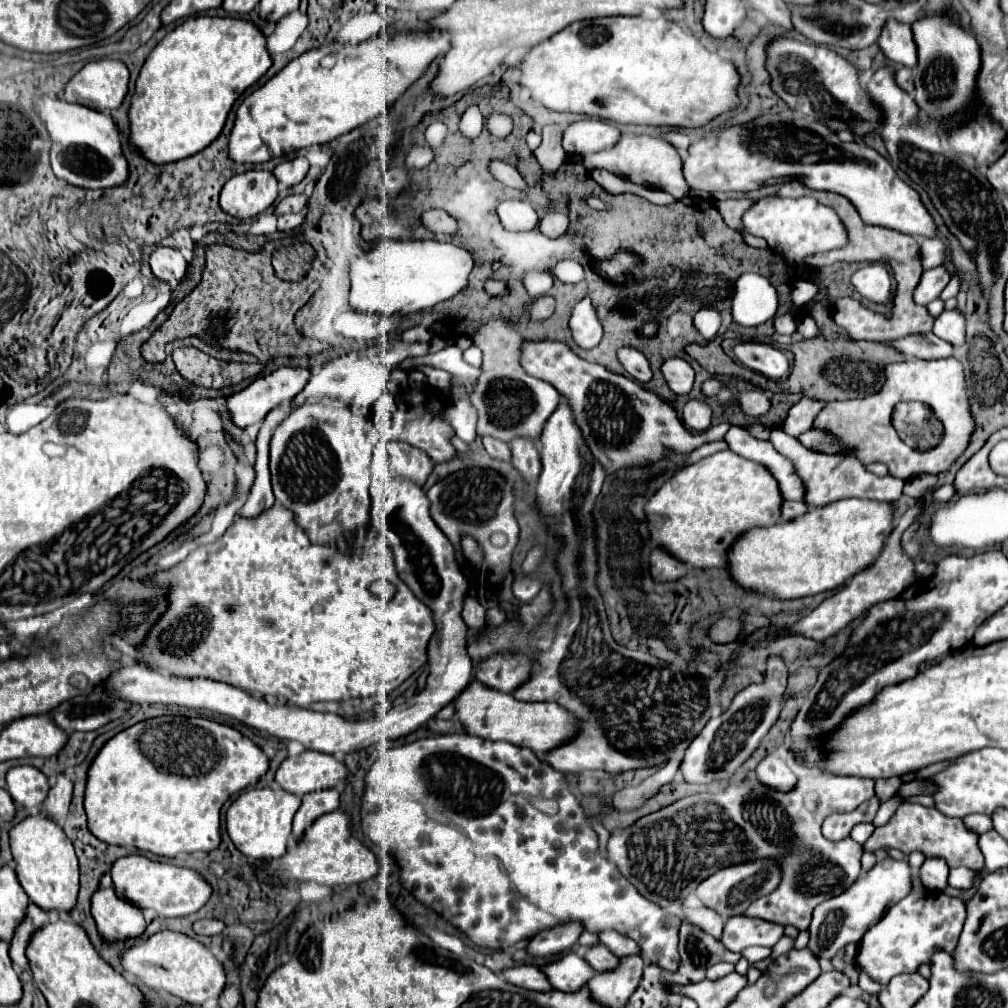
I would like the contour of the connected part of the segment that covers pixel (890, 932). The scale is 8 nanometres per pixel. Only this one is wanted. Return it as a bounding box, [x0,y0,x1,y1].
[857,873,965,985]

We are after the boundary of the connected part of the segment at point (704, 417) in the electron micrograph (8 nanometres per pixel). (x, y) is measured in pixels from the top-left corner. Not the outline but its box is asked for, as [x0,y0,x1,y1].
[676,402,712,433]

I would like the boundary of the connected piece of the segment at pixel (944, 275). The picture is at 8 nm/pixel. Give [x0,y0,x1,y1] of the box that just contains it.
[913,267,953,305]

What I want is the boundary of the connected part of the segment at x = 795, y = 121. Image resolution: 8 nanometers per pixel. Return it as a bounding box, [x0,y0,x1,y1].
[683,113,937,235]

